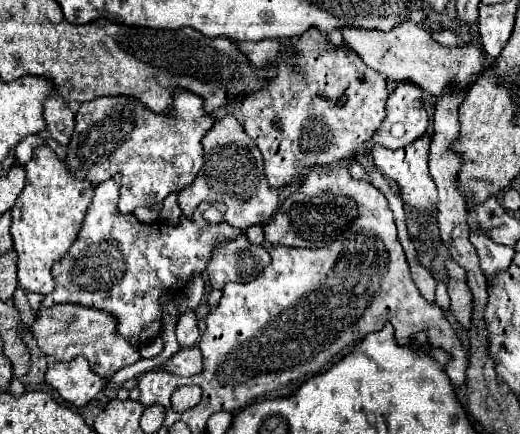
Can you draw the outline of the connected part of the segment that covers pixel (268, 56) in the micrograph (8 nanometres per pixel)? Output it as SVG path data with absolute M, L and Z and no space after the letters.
M233 40L233 44L237 46L237 50L241 54L247 56L247 60L255 66L255 68L261 68L265 66L267 62L271 64L277 56L277 40L261 40L261 42L237 42Z

